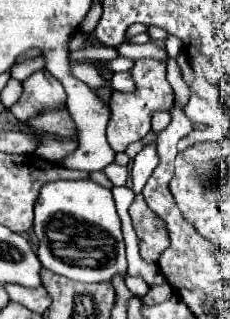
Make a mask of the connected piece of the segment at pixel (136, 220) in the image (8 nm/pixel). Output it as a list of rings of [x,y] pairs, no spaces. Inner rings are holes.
[[[141,194],[135,196],[135,202],[131,204],[129,214],[133,220],[133,228],[139,236],[141,258],[145,262],[157,262],[159,256],[163,254],[163,250],[169,246],[165,222],[161,222],[159,216],[155,216],[151,212],[151,208],[143,202]]]

